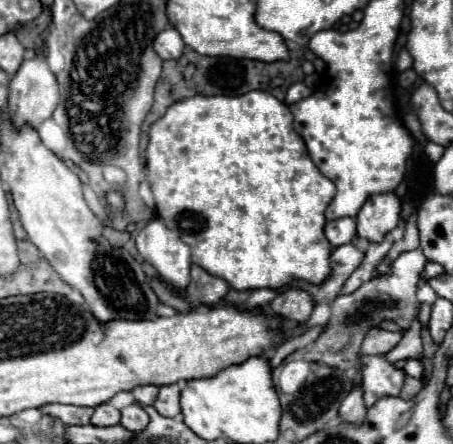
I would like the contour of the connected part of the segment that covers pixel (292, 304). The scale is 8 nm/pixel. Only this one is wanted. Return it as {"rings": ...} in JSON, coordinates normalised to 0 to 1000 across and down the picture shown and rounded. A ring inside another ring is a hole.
{"rings":[[[634,651],[634,655],[616,660],[598,678],[594,696],[585,696],[585,700],[603,705],[603,709],[620,709],[634,723],[673,727],[682,718],[682,709],[691,705],[691,691],[695,691],[695,678],[678,655],[669,655],[669,651]]]}

